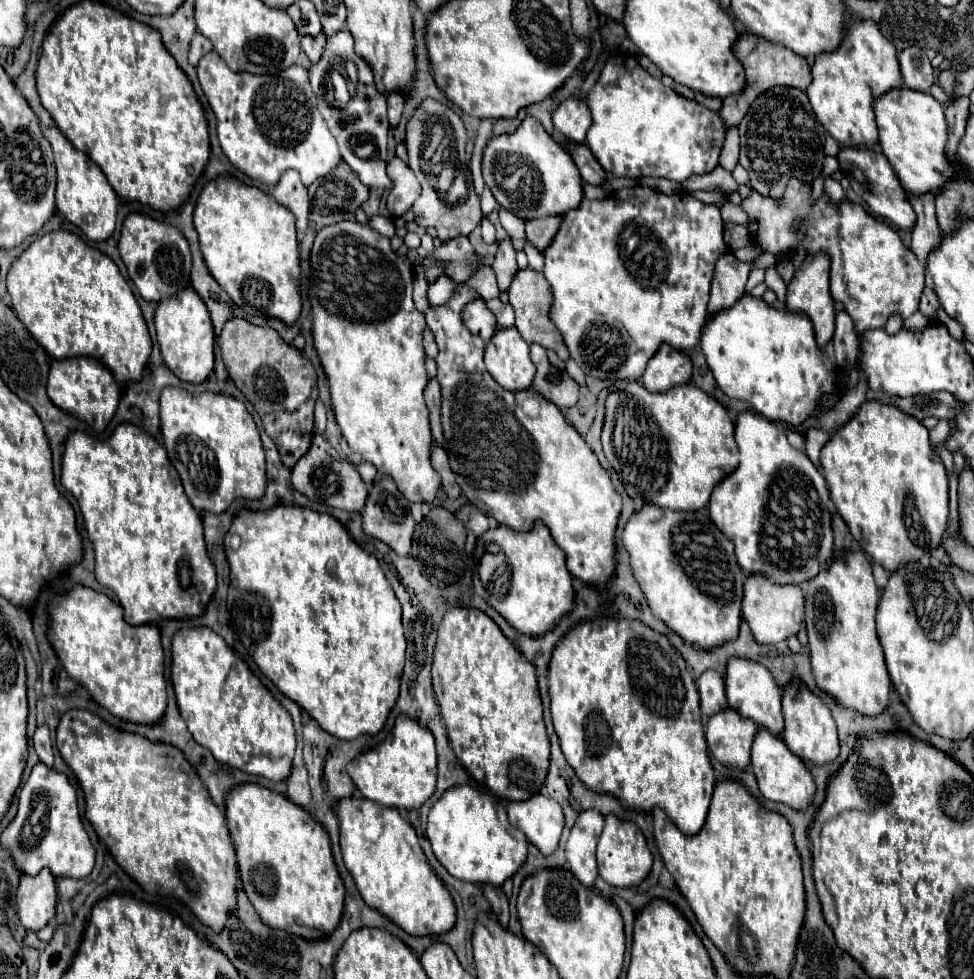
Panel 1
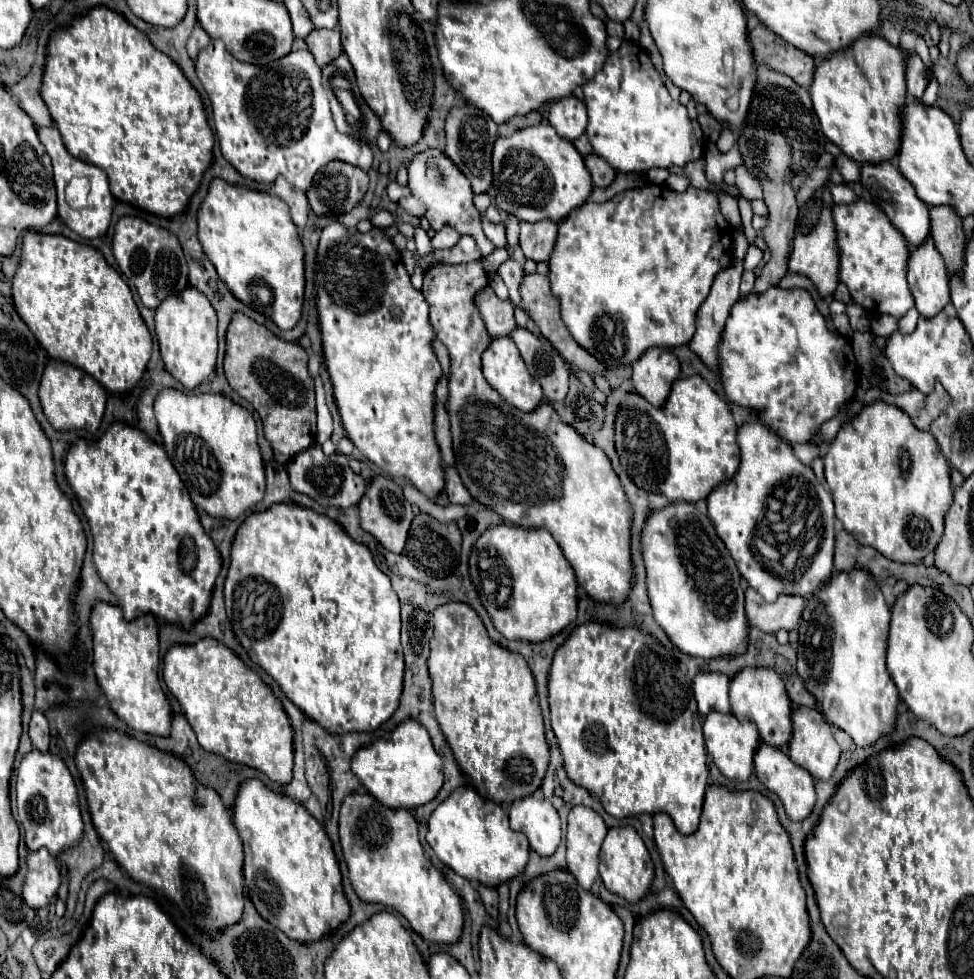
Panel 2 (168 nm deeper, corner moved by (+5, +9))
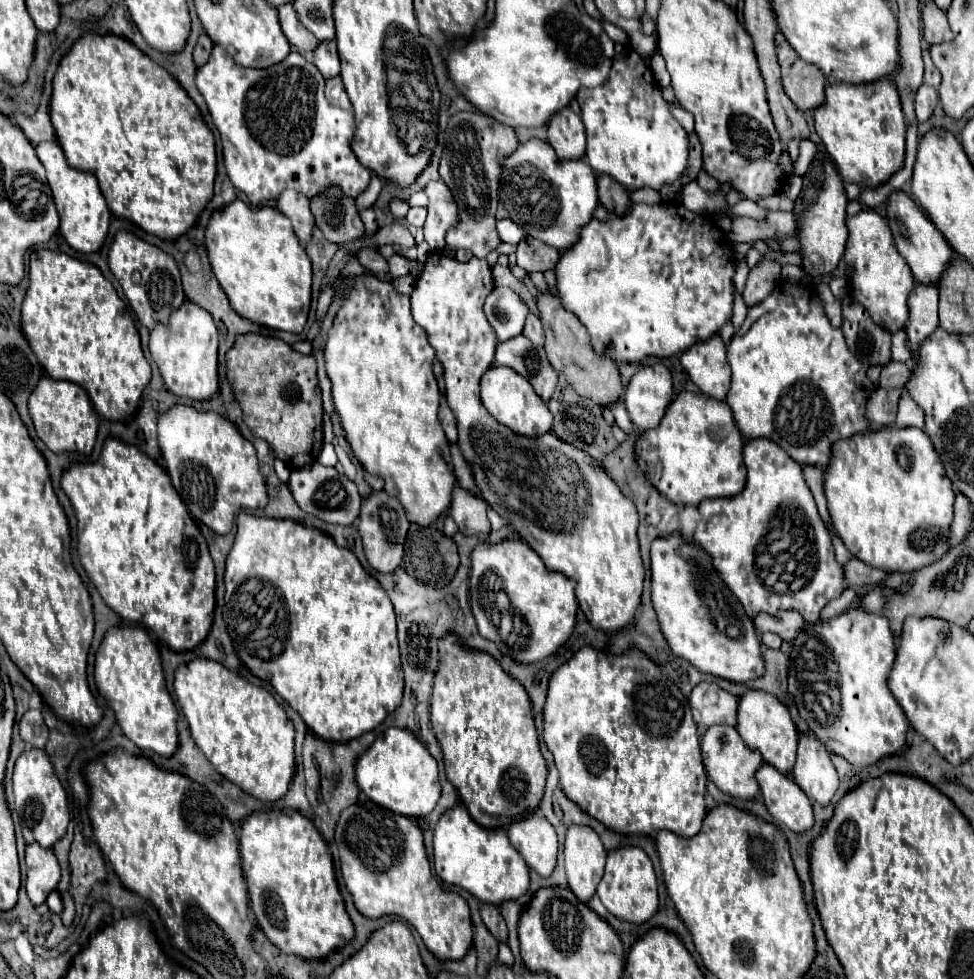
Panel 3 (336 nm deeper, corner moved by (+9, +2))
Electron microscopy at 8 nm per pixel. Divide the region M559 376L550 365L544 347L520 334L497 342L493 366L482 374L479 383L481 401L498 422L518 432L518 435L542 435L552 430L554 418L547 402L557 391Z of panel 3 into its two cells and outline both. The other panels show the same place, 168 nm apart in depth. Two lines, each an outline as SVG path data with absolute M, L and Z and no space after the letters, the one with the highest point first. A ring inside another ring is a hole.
M523 334L497 342L493 365L514 369L530 382L544 402L548 402L557 391L560 374L550 365L546 350Z
M490 366L482 374L479 383L481 401L487 411L506 427L518 432L518 435L537 436L551 432L553 424L553 414L551 414L547 402L535 393L534 387L530 382L522 378L511 367Z

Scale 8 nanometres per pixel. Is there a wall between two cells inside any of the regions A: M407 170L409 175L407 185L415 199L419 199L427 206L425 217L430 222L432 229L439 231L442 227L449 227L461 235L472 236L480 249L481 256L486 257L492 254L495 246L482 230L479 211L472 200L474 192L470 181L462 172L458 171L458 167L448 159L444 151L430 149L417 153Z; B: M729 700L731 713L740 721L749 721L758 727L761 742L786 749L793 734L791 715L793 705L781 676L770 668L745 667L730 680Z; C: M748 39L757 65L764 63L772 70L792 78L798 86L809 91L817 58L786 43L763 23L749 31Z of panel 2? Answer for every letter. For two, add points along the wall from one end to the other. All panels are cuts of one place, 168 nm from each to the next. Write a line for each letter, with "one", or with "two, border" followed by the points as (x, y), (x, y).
A: one
B: one
C: one

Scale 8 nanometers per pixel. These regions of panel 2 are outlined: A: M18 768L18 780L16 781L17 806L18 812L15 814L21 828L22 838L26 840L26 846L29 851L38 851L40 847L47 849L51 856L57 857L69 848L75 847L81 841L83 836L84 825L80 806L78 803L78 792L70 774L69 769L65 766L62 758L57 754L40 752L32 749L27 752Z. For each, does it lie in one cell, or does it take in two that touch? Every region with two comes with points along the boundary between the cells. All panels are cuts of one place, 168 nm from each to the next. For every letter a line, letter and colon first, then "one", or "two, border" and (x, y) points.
A: one

